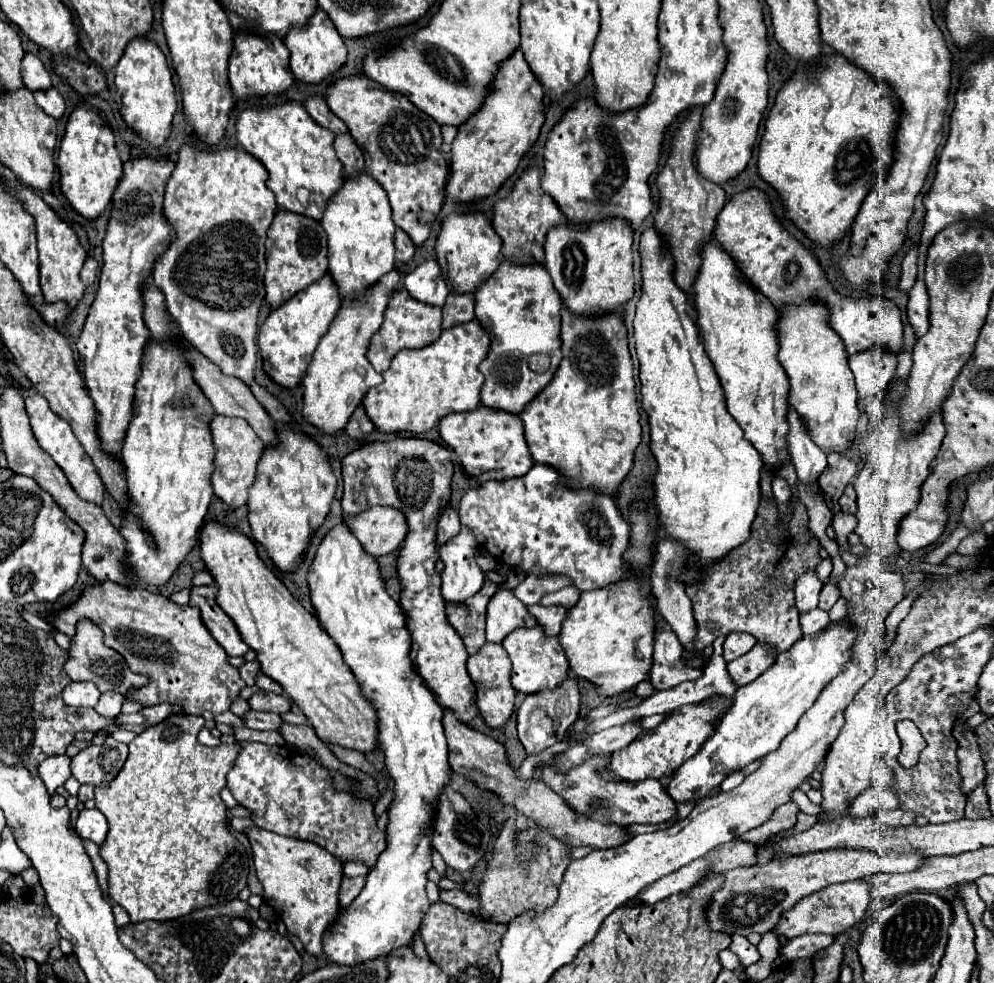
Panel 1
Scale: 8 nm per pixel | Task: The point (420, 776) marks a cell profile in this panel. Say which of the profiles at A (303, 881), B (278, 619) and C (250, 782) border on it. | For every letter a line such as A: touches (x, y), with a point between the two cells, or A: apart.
A: touches (325, 933)
B: touches (352, 675)
C: touches (382, 852)

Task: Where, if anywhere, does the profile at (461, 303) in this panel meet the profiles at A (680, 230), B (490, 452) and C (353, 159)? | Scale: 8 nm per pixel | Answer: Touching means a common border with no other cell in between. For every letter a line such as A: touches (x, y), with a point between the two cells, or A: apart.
A: apart
B: apart
C: apart

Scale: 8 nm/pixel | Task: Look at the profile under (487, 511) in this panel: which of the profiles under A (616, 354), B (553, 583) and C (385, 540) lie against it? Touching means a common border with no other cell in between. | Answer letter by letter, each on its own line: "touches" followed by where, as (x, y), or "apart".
A: touches (570, 488)
B: touches (551, 575)
C: apart

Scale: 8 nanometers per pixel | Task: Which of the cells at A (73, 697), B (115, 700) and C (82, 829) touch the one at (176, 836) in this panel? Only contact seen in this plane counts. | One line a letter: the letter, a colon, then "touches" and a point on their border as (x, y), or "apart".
A: apart
B: apart
C: touches (107, 824)

